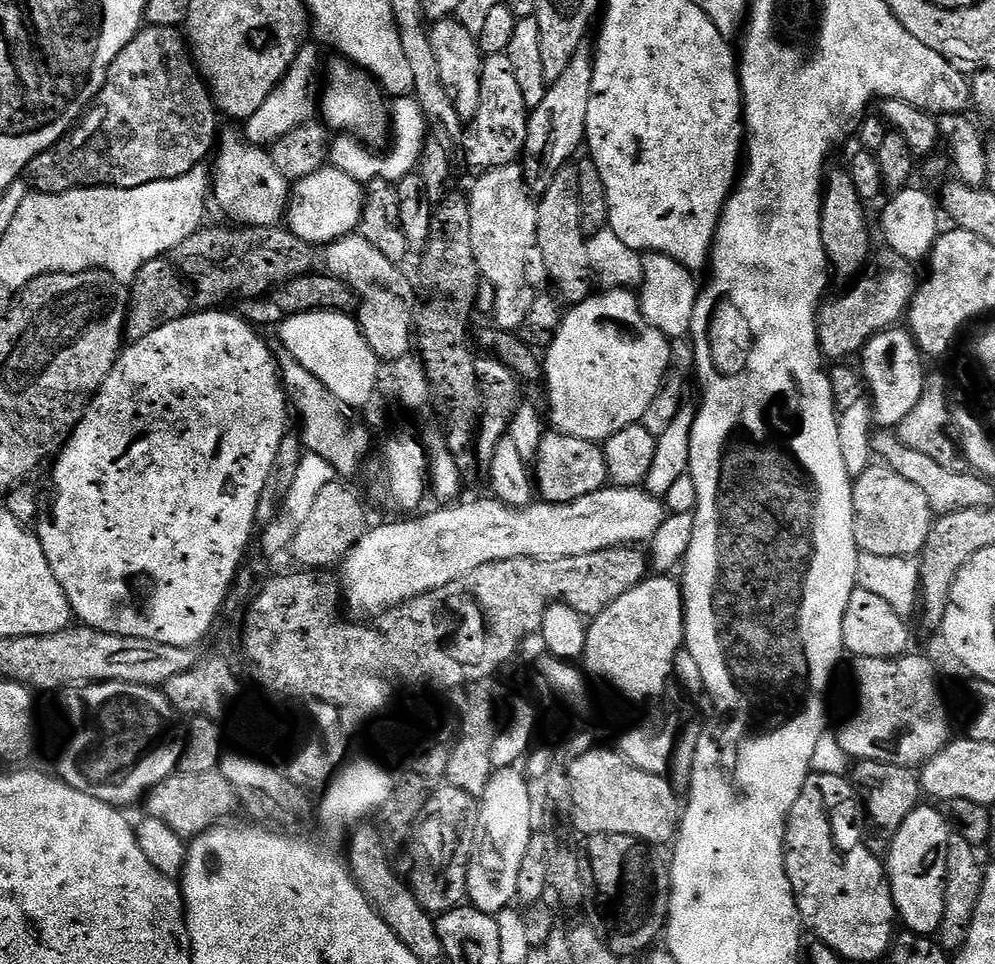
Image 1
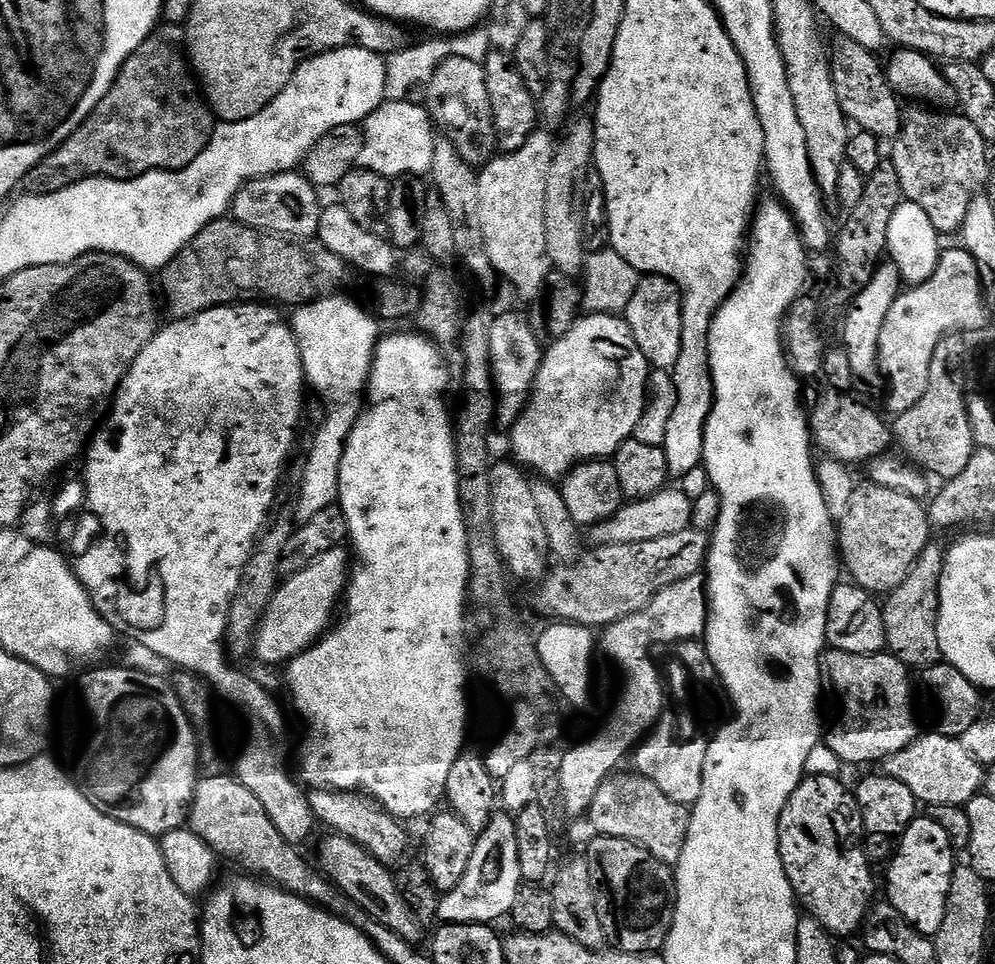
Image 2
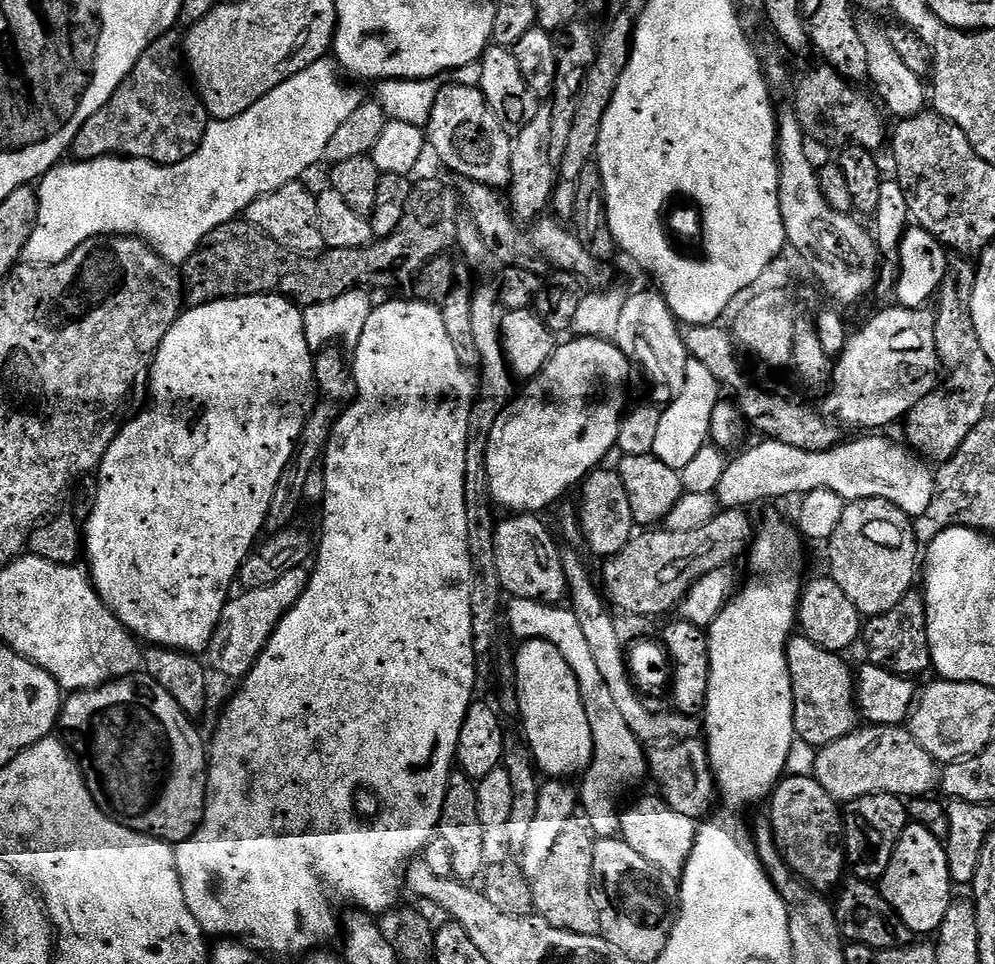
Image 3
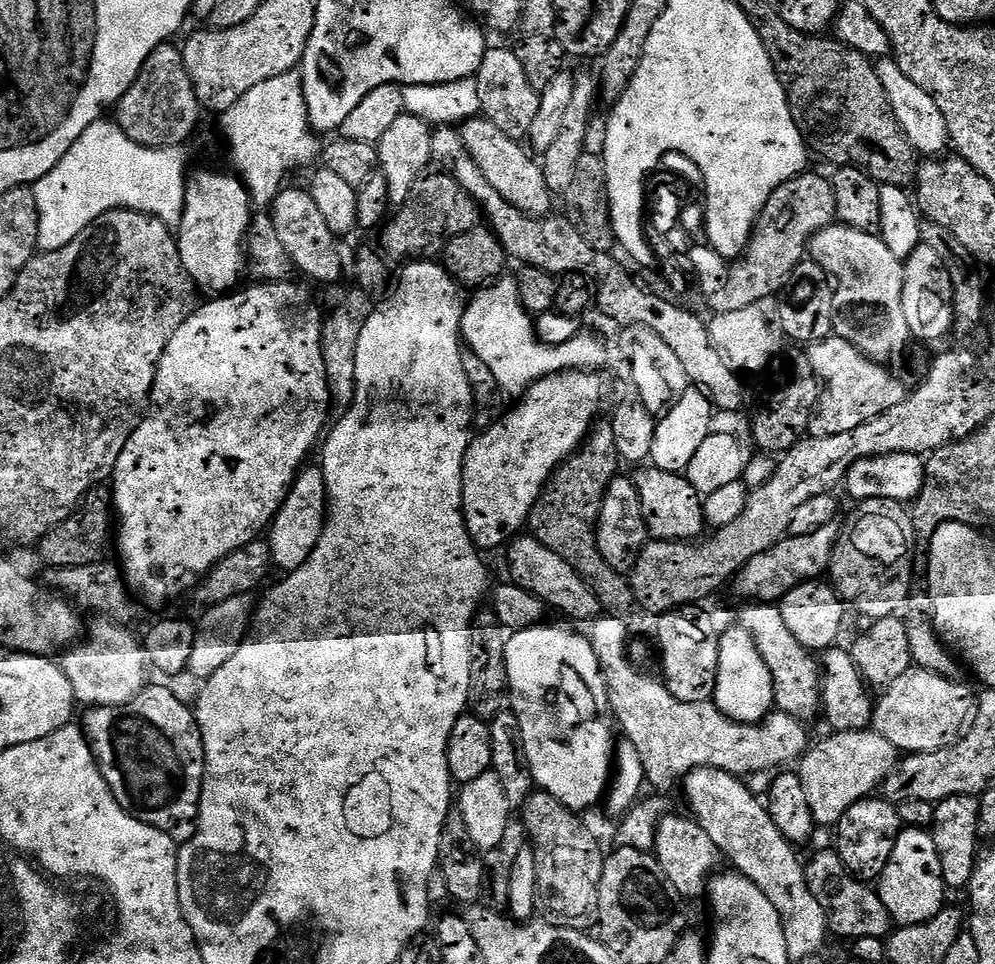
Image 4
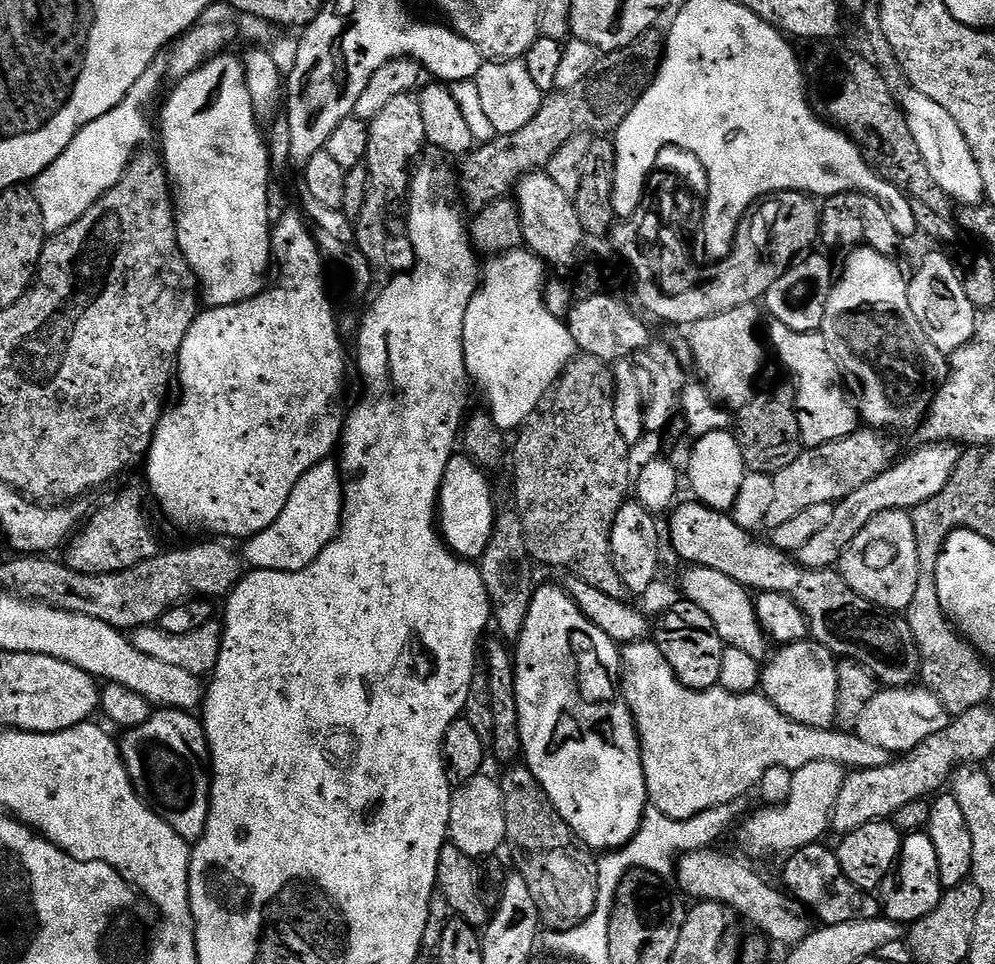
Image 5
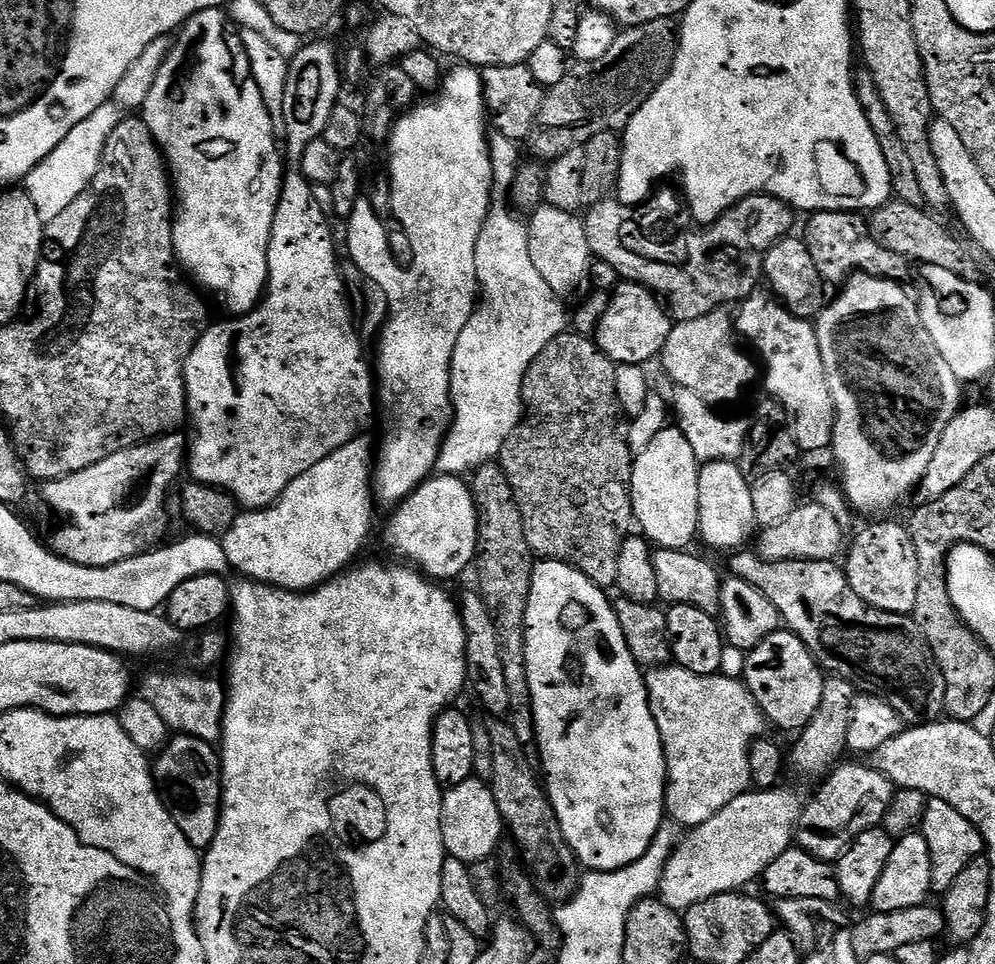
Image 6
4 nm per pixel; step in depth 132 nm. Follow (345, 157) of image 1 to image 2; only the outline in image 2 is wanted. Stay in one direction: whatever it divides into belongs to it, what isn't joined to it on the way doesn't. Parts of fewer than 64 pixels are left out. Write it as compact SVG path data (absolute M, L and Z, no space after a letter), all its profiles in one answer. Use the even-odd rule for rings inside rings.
M409 99L386 100L367 117L362 127L363 144L357 167L373 170L389 180L398 176L429 175L437 135L425 105L414 104Z

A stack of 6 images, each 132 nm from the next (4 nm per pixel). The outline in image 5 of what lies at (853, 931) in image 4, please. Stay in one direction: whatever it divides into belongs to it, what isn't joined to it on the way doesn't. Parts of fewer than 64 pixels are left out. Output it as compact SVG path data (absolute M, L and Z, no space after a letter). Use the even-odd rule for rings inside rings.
M817 842L814 844L808 844L805 848L798 848L795 852L791 853L787 857L788 860L784 864L784 884L783 887L788 887L787 895L789 897L797 896L806 907L809 908L807 911L820 919L821 925L825 924L841 924L842 922L854 922L855 920L861 919L865 915L864 912L864 900L866 900L865 893L861 892L860 889L855 888L848 879L845 878L844 872L840 869L840 863L836 861L833 849L830 847L823 848L823 843Z

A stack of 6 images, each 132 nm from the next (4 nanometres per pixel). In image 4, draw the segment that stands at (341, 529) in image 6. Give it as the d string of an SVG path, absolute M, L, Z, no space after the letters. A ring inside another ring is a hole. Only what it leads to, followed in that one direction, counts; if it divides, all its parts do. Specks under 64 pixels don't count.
M305 467L289 488L284 505L276 511L266 536L266 543L272 551L272 563L277 569L281 568L281 573L293 572L308 561L324 529L327 506L328 491L324 485L323 471L319 467Z

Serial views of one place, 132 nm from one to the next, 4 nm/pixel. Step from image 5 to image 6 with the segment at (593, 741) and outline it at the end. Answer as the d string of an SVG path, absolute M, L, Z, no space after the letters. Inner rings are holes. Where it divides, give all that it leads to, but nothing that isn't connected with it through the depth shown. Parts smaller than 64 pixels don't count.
M540 560L532 570L530 586L530 602L526 606L526 638L524 639L524 657L526 658L526 678L530 678L530 698L534 706L534 722L536 723L535 747L540 748L542 780L546 785L548 800L556 811L558 822L562 826L562 834L572 847L577 861L585 869L594 872L614 872L630 866L647 852L652 839L658 834L666 820L666 793L668 790L668 767L664 757L662 738L658 734L658 726L654 722L654 714L648 701L648 686L645 673L640 664L630 654L628 639L620 628L620 620L616 616L613 601L608 601L609 593L598 587L586 574L569 564L557 560Z

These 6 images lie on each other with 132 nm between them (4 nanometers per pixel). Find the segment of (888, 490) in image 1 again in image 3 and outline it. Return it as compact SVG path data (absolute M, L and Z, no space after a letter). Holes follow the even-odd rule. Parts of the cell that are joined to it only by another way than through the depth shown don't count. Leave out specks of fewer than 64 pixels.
M870 497L868 500L854 500L845 503L844 513L842 514L842 522L838 522L838 530L834 530L834 534L826 542L828 548L828 568L831 578L834 582L838 582L838 586L842 586L842 591L846 593L846 598L850 598L850 602L854 602L854 606L858 606L861 617L871 618L874 616L881 616L886 614L886 610L894 610L894 606L898 606L898 602L902 602L902 598L908 593L913 591L915 582L918 580L918 572L916 576L916 555L921 555L922 548L919 548L918 537L916 534L916 525L913 517L908 516L898 506L889 501L882 500L878 497Z

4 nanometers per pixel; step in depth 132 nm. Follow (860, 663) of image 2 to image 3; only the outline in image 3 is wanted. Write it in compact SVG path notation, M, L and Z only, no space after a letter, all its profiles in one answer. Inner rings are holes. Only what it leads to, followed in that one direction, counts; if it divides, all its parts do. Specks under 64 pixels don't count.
M803 634L793 635L788 642L790 682L794 690L794 730L799 740L810 742L817 750L830 742L838 742L838 738L846 738L846 734L858 727L854 668L844 659L841 653L826 650Z

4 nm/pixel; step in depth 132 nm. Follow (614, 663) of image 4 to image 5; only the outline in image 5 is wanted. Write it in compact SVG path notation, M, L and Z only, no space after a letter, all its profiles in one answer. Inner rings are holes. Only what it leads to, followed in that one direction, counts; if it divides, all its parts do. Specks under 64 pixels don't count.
M651 639L635 640L633 644L623 645L618 660L619 663L624 663L624 677L619 677L618 684L622 689L623 703L627 704L628 711L632 713L632 722L636 725L636 735L640 740L640 762L644 768L644 778L648 787L648 802L653 809L660 811L671 819L694 818L694 814L702 814L706 810L716 808L720 804L736 802L739 796L746 795L751 788L753 791L762 778L762 774L771 768L784 768L787 772L793 773L802 766L810 766L810 762L834 762L835 764L840 764L846 770L859 770L862 768L881 768L892 763L894 759L893 753L882 750L882 746L873 746L870 742L862 742L862 738L858 738L855 731L844 730L848 732L835 732L835 727L832 726L815 728L814 726L806 726L786 718L759 691L753 690L751 692L733 694L724 689L724 687L717 686L707 688L701 692L695 692L694 689L685 687L684 684L681 684L676 679L676 675L672 673L671 666L666 662L666 658L660 656L660 652L656 649L656 645Z

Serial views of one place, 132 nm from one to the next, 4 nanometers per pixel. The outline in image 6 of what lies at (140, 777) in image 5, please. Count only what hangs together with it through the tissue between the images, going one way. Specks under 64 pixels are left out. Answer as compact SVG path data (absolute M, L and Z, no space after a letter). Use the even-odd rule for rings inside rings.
M173 735L155 757L154 779L166 797L174 822L178 822L178 830L186 834L195 848L207 850L214 842L220 825L224 782L219 751L202 738Z

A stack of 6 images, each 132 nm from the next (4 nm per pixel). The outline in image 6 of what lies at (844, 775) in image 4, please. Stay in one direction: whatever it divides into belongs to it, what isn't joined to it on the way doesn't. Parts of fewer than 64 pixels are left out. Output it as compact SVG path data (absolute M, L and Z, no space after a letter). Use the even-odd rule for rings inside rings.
M777 786L742 793L730 806L718 810L714 818L691 829L681 839L662 874L659 899L681 914L690 906L723 892L747 889L751 880L759 881L766 866L793 847L796 826L804 813L805 801L792 788Z

